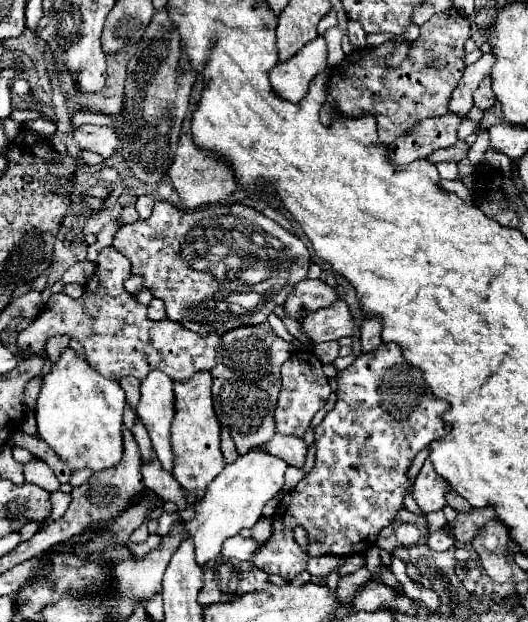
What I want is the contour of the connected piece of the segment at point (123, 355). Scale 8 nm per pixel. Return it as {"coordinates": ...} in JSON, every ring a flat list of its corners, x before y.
{"coordinates":[[113,247,103,249,97,269,85,285,83,297,75,301,65,293,53,293,39,317,19,333,19,349,41,353,45,351,45,341,49,337,67,335,81,341,91,367,109,379,121,379,125,375,143,379,149,371,163,369,173,381,183,381,197,371,213,369,221,337,203,339,171,319,151,321,147,317,147,307,139,305,133,295,123,289,123,283,129,277,129,259,113,251]]}

